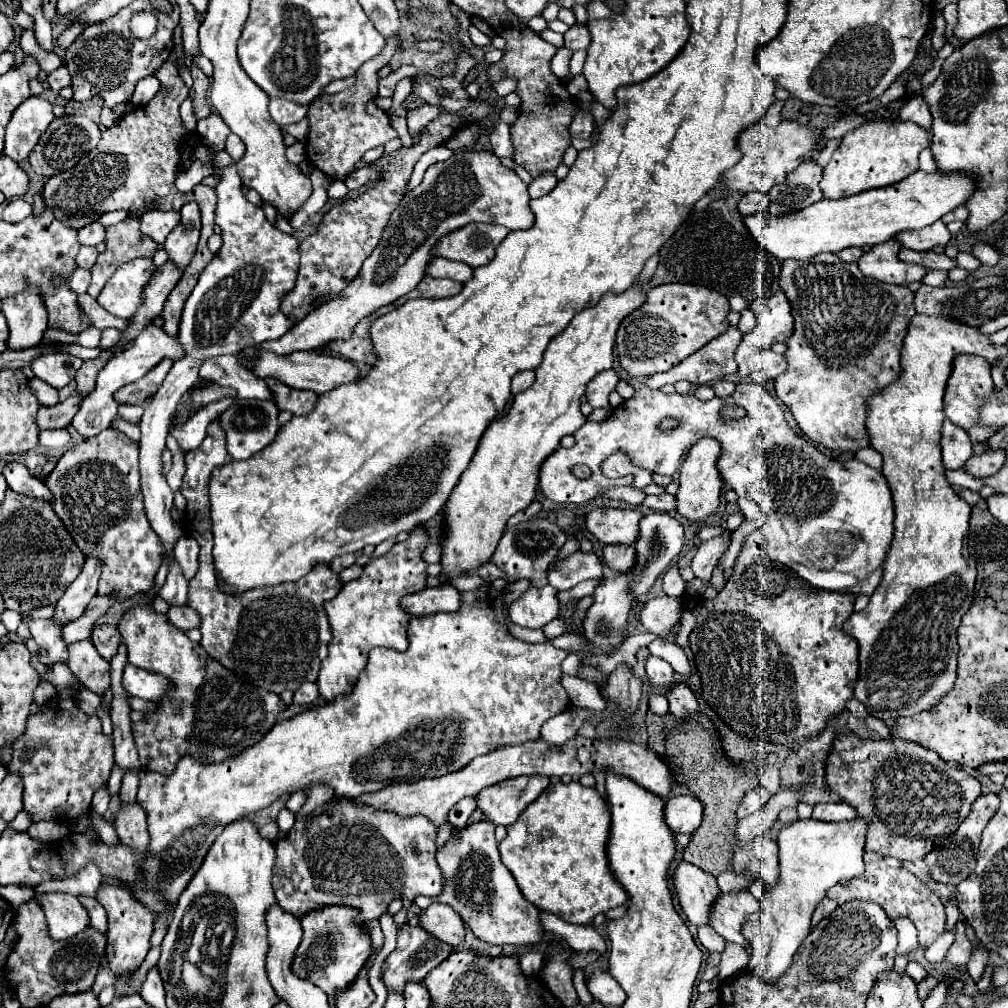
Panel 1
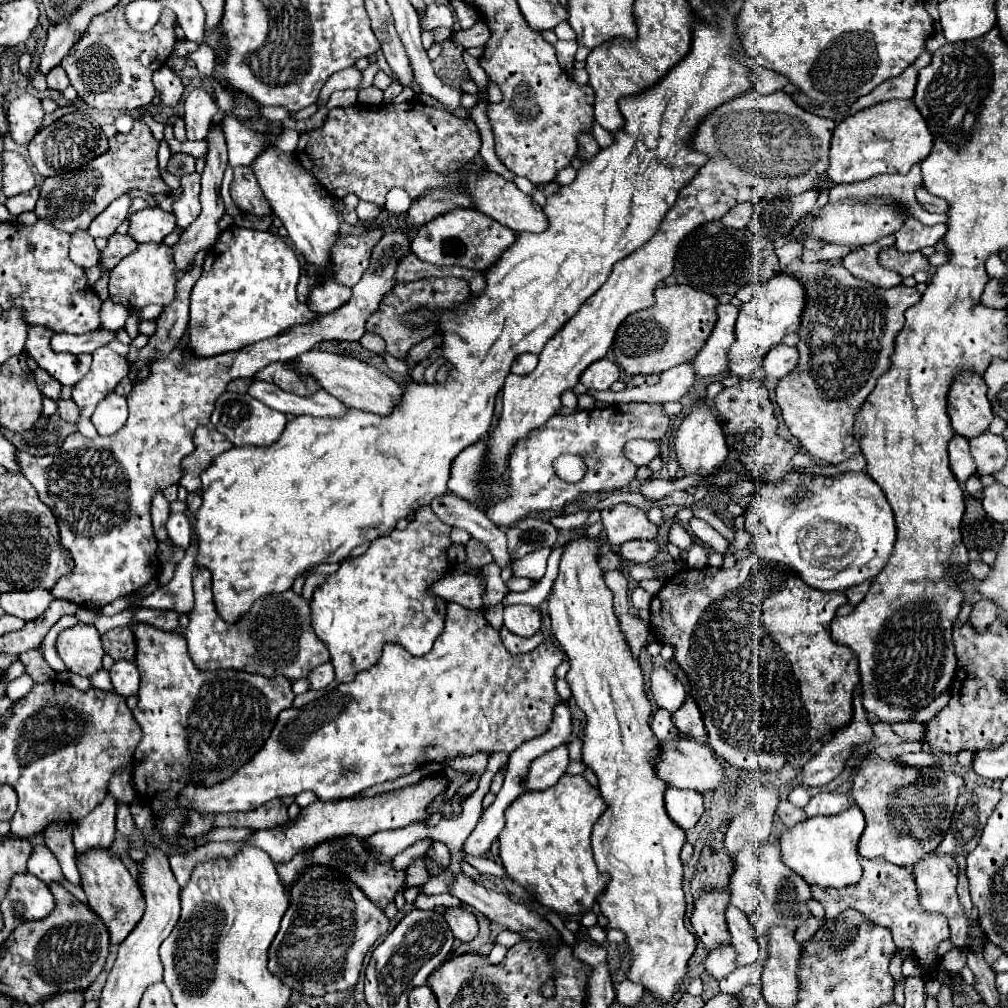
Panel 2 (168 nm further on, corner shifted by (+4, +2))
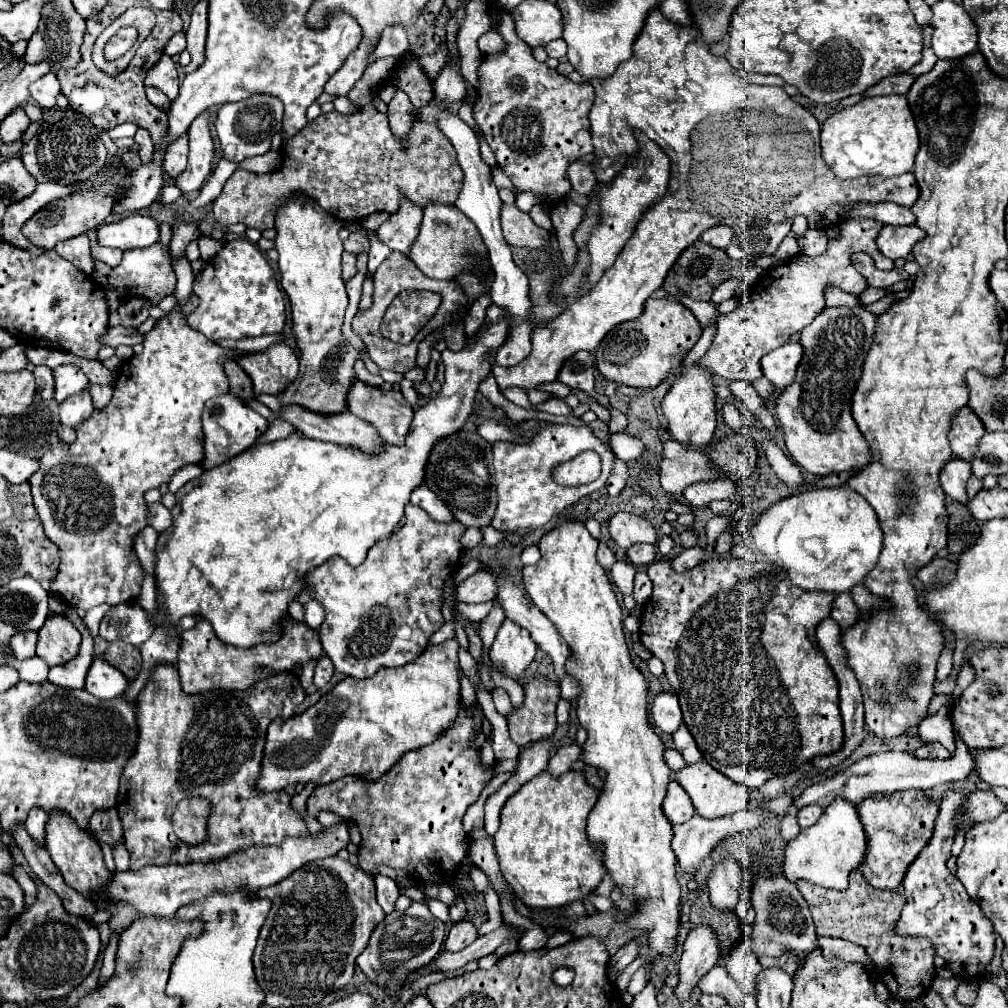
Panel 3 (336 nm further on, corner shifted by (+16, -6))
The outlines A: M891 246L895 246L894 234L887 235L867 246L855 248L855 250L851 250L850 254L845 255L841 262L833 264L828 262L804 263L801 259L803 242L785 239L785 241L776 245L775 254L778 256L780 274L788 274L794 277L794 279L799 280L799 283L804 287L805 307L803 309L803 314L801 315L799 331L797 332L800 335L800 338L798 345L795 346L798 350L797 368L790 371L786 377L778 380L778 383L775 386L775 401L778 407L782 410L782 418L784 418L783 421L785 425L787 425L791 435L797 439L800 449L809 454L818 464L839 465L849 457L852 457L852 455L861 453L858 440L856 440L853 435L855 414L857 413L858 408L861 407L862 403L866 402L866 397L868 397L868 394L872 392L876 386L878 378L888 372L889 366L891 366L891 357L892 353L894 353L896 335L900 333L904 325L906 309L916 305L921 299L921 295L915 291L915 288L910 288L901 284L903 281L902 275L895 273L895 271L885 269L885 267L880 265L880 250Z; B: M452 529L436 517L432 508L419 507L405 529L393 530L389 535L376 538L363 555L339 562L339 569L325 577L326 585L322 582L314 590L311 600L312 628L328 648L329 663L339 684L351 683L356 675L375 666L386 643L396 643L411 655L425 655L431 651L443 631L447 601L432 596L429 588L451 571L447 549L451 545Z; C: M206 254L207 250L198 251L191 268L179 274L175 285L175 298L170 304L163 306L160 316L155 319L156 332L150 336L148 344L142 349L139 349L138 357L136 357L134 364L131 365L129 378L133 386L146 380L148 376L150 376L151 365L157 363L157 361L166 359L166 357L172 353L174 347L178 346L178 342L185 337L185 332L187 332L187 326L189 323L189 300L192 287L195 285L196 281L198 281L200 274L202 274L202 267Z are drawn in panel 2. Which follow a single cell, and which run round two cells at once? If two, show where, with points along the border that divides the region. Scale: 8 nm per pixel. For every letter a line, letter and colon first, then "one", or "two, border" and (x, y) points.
A: two, border (840, 263), (858, 278), (863, 278), (878, 286), (891, 287), (901, 284)
B: one
C: one

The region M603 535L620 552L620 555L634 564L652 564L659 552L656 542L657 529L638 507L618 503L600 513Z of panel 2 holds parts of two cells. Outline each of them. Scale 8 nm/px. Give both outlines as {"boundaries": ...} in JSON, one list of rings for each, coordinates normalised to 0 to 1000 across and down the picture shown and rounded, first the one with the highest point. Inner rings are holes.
{"boundaries":[[[[613,499],[609,503],[598,505],[595,511],[598,531],[609,545],[622,537],[650,536],[652,533],[651,521],[629,501]]],[[[627,536],[618,539],[610,546],[625,559],[647,560],[654,548],[654,539],[651,536]]]]}

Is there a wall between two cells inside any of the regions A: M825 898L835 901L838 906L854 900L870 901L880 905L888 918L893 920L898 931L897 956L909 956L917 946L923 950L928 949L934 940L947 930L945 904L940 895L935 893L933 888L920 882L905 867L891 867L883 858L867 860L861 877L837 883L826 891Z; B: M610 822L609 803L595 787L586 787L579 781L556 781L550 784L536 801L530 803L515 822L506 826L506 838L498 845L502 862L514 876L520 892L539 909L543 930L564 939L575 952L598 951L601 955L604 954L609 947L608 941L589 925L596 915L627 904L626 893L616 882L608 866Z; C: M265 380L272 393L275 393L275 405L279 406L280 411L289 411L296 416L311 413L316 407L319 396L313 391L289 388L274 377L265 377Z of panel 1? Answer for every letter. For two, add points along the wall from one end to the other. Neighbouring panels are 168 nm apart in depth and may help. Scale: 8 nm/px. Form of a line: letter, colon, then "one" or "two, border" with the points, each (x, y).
A: two, border (893, 920), (906, 917), (916, 929), (917, 943), (919, 945)
B: two, border (539, 910), (543, 909), (553, 912), (567, 922), (588, 925)
C: one

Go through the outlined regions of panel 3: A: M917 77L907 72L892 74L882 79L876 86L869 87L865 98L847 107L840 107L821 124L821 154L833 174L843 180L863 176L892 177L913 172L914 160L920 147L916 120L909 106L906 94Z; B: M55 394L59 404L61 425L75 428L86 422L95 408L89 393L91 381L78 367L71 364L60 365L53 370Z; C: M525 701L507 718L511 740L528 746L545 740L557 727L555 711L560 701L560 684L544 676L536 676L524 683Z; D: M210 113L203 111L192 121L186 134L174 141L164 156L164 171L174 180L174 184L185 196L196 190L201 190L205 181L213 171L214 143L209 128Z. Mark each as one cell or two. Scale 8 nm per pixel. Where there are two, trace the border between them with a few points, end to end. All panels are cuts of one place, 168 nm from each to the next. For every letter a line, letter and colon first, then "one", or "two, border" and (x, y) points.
A: two, border (905, 94), (894, 92), (865, 97)
B: two, border (88, 390), (69, 396), (58, 403)
C: one
D: two, border (185, 134), (188, 146), (186, 166), (175, 180)

